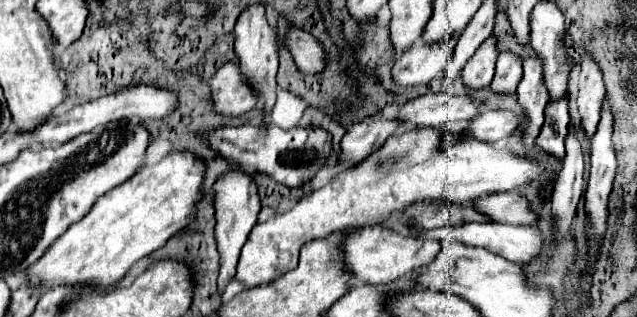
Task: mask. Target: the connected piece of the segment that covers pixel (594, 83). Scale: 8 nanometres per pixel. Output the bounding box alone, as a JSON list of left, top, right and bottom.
[579,53,605,137]

